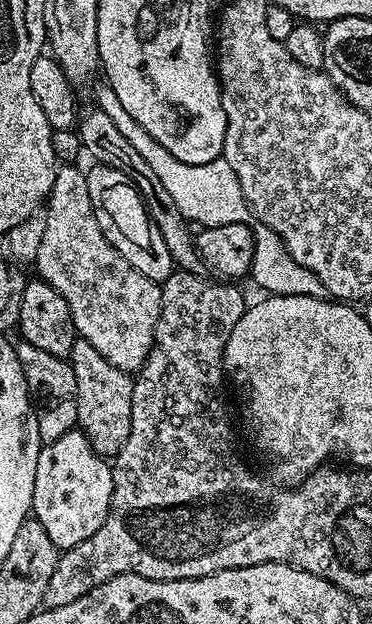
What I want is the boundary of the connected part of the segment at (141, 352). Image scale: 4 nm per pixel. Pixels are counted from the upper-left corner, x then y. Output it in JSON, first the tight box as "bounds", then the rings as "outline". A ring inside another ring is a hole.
{"bounds":[33,165,163,373],"outline":[[[63,165],[56,170],[53,189],[50,195],[48,195],[45,204],[45,214],[47,217],[45,237],[41,237],[41,249],[37,249],[37,257],[35,258],[33,267],[34,270],[39,270],[36,271],[38,278],[42,279],[44,283],[53,285],[53,289],[57,289],[57,293],[61,293],[61,297],[65,297],[65,305],[69,305],[69,313],[73,317],[76,336],[85,341],[89,341],[89,345],[93,345],[93,349],[97,349],[97,353],[101,353],[101,357],[105,357],[105,361],[109,361],[111,365],[117,365],[117,369],[128,373],[138,373],[142,371],[143,363],[147,360],[147,355],[151,351],[151,346],[155,344],[155,326],[161,317],[163,289],[160,284],[155,283],[149,277],[145,277],[145,273],[137,273],[137,269],[133,269],[133,265],[129,265],[129,261],[125,261],[125,257],[121,257],[121,253],[117,253],[117,249],[113,249],[113,245],[109,245],[105,233],[101,233],[101,225],[97,225],[97,217],[93,213],[93,201],[89,201],[87,171],[79,167],[81,166]]]}

